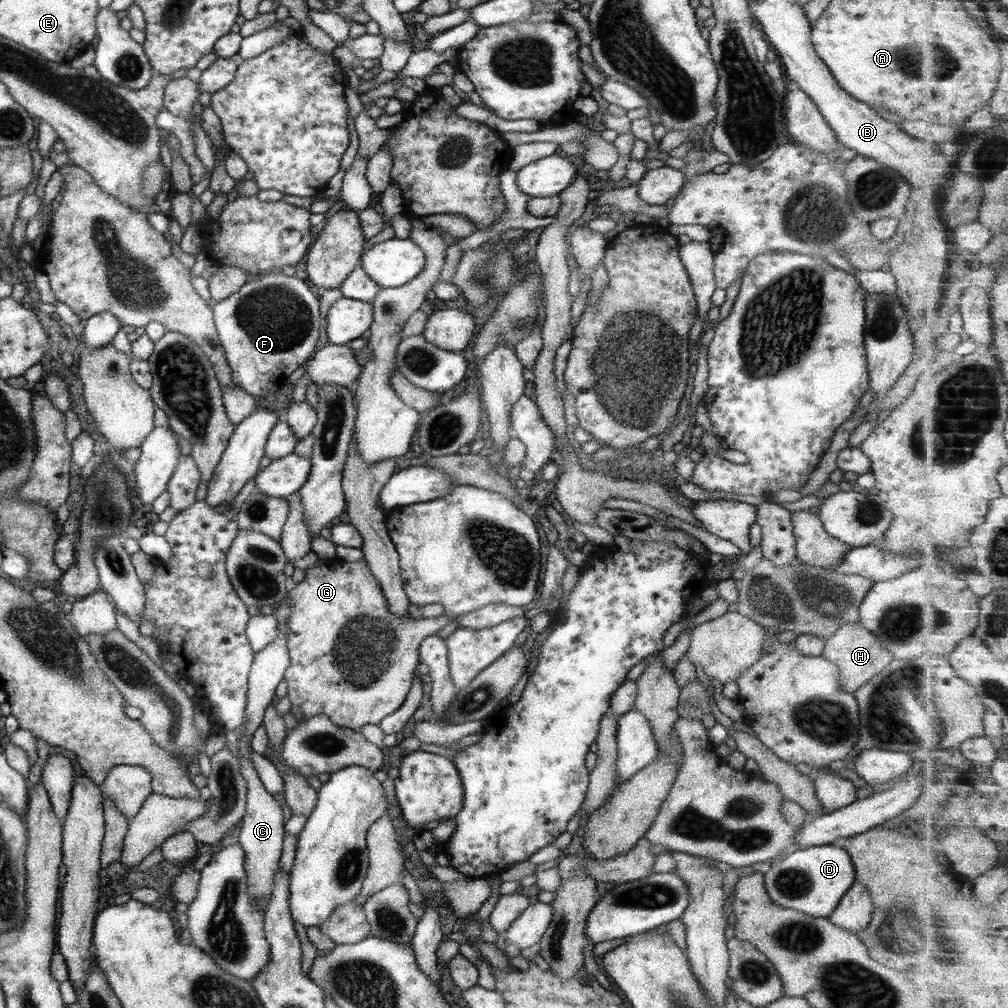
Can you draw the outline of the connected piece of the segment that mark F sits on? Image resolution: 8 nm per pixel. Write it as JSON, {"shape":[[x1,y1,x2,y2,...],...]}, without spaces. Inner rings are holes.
{"shape":[[263,274,261,278,243,284,234,294,217,303,213,302,211,309,222,348,232,369,233,381,244,392,256,398,274,394,278,384,286,383,290,374,309,360,318,344,320,299,314,296,303,279,294,275]]}

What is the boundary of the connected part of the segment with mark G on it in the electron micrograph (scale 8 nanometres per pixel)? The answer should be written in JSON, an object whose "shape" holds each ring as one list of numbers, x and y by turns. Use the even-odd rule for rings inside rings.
{"shape":[[340,558,320,559,312,568,306,568,304,574,306,576,302,582,290,584,286,595,292,608,288,614,286,632,286,646,291,662,285,672,285,680,288,682,287,697,292,705,303,710,304,717,326,715,335,725,355,731,360,731,366,724,378,725,387,714,396,712,404,704,416,679,414,670,420,664,421,639,436,635,438,630,452,623,461,628,480,631,525,615,523,607,489,604,458,618,444,615,423,620,414,620,410,616,396,617,388,611,388,601,364,558,359,562,343,562]]}

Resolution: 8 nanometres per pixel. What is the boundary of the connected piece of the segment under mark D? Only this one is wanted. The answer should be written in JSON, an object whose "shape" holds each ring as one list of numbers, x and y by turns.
{"shape":[[825,844,802,848,776,859,764,876,765,889,774,903,814,918,828,918,854,884,855,870,846,850]]}

